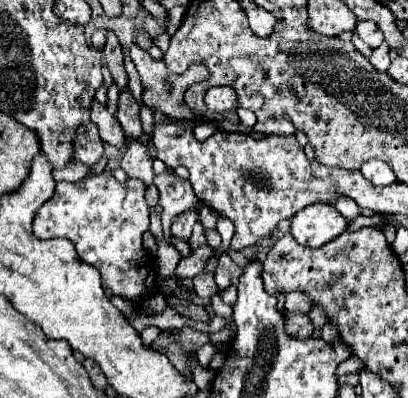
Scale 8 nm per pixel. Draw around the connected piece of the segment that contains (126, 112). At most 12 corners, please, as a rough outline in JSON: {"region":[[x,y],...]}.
{"region":[[120,91],[116,119],[128,137],[144,135],[140,105]]}

